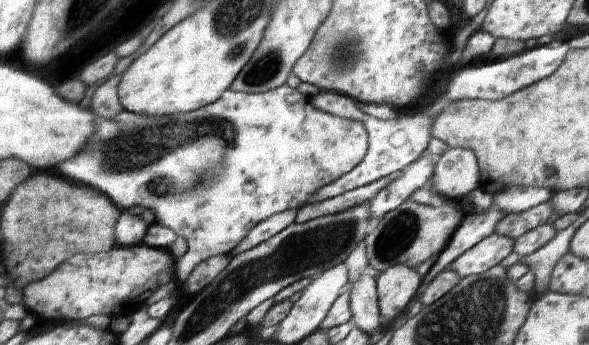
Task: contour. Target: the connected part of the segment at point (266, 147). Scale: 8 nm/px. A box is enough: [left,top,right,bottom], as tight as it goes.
[54,85,368,288]

